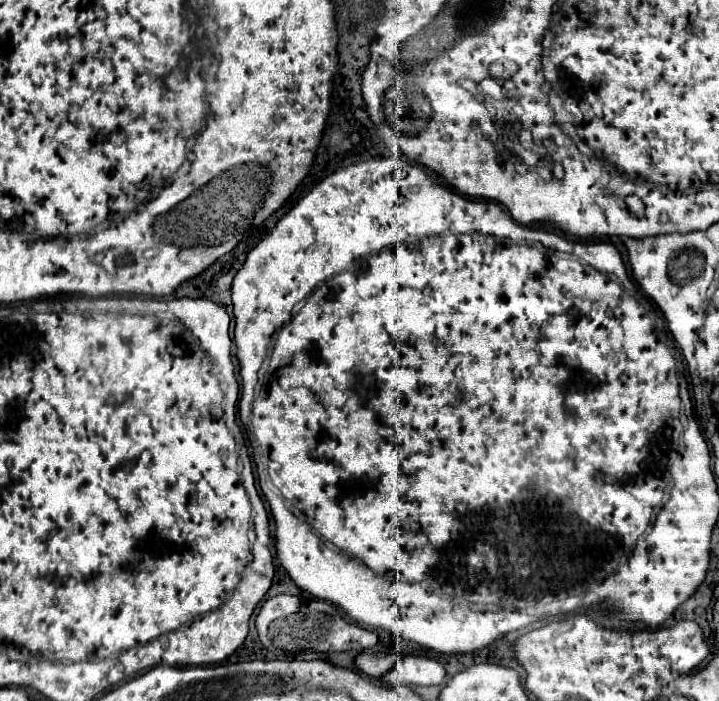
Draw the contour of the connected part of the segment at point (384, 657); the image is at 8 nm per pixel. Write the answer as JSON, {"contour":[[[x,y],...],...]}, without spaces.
{"contour":[[[364,652],[356,656],[356,666],[366,672],[368,676],[384,676],[386,672],[390,672],[396,662],[400,660],[398,654],[382,654],[382,652]]]}

